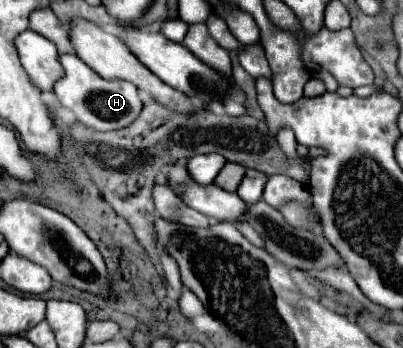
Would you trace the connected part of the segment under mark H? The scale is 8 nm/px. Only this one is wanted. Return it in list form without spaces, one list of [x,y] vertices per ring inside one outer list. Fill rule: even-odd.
[[[66,54],[60,56],[60,64],[64,66],[64,78],[62,82],[56,82],[54,92],[60,100],[62,106],[70,108],[72,114],[80,124],[86,128],[92,128],[96,132],[108,132],[108,130],[118,130],[124,126],[130,126],[142,110],[142,100],[138,96],[136,86],[130,82],[110,82],[100,78],[92,68],[88,68],[78,56]]]

